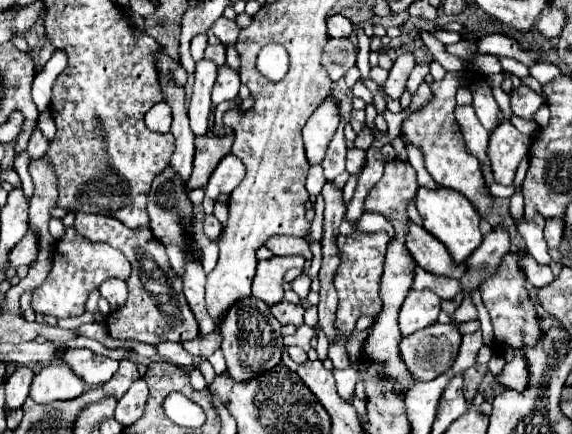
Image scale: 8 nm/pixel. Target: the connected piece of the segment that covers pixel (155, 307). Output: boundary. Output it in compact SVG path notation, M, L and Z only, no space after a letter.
M77 212L73 228L77 230L77 234L83 234L83 238L89 238L89 242L105 242L121 250L133 268L131 276L127 278L129 286L127 302L119 310L109 312L109 316L105 318L105 326L111 338L135 340L155 346L161 342L195 340L199 336L197 322L187 306L181 288L181 278L169 266L165 246L157 242L149 230L129 230L123 222L117 222L117 218L85 212Z

